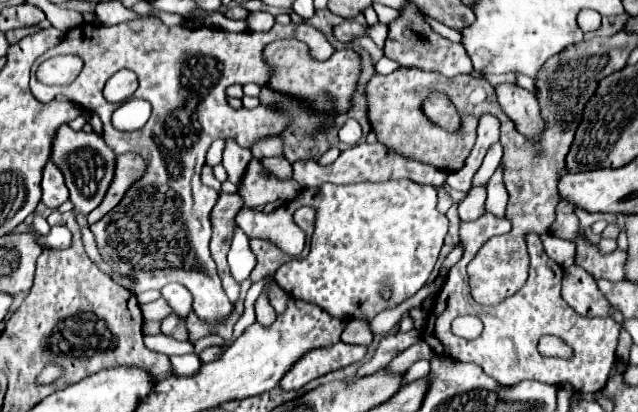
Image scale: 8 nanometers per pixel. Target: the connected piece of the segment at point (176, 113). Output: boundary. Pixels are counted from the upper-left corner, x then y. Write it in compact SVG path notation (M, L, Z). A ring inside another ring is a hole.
M140 18L116 26L80 24L68 30L62 42L42 54L32 66L30 90L38 102L52 102L58 94L68 96L70 102L100 116L104 124L104 140L116 154L132 150L148 164L146 174L126 192L122 202L90 226L102 258L116 272L134 280L134 294L162 290L173 282L186 286L194 296L198 318L210 326L222 324L232 314L234 306L222 290L216 264L210 256L210 210L206 208L200 218L192 208L192 170L198 152L206 152L216 138L232 138L238 146L250 150L258 140L276 136L284 130L286 118L280 112L264 106L254 110L234 110L228 106L224 94L230 84L266 84L268 68L262 62L262 48L276 38L296 38L306 42L316 60L328 60L334 54L334 46L326 36L306 22L290 22L286 26L274 24L268 32L232 34L206 26L198 30L186 30L182 26L168 28L158 18ZM65 54L78 54L84 60L78 78L66 86L46 86L38 82L38 64L52 56ZM122 68L134 70L138 76L140 86L134 92L134 98L144 98L152 104L150 120L134 132L120 132L112 126L110 118L118 104L110 104L102 96L106 80Z

